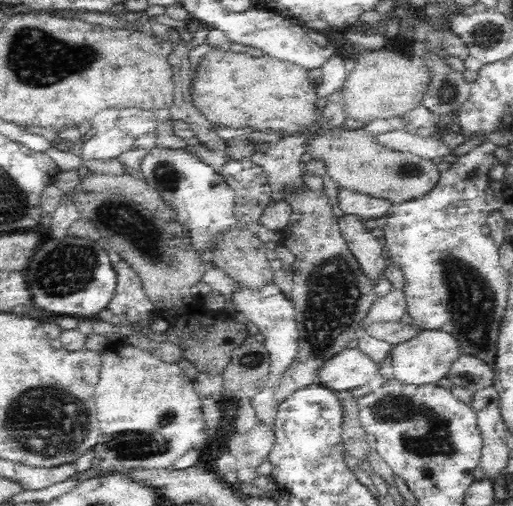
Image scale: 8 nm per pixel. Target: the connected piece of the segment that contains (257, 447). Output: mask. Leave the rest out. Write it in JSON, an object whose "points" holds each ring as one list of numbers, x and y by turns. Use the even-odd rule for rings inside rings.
{"points":[[257,420,253,430,245,434,233,433,227,442,227,450,237,459,238,484,252,484,257,477,255,468,267,461,275,445,274,425]]}

